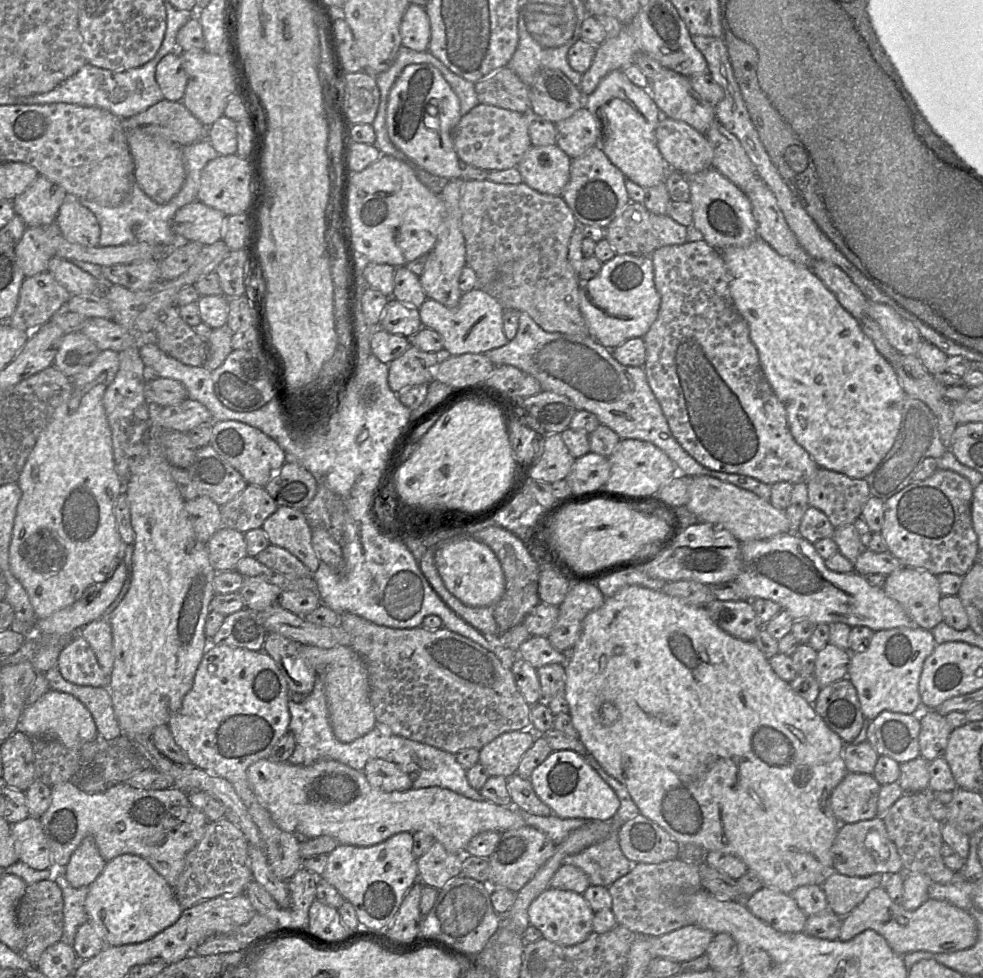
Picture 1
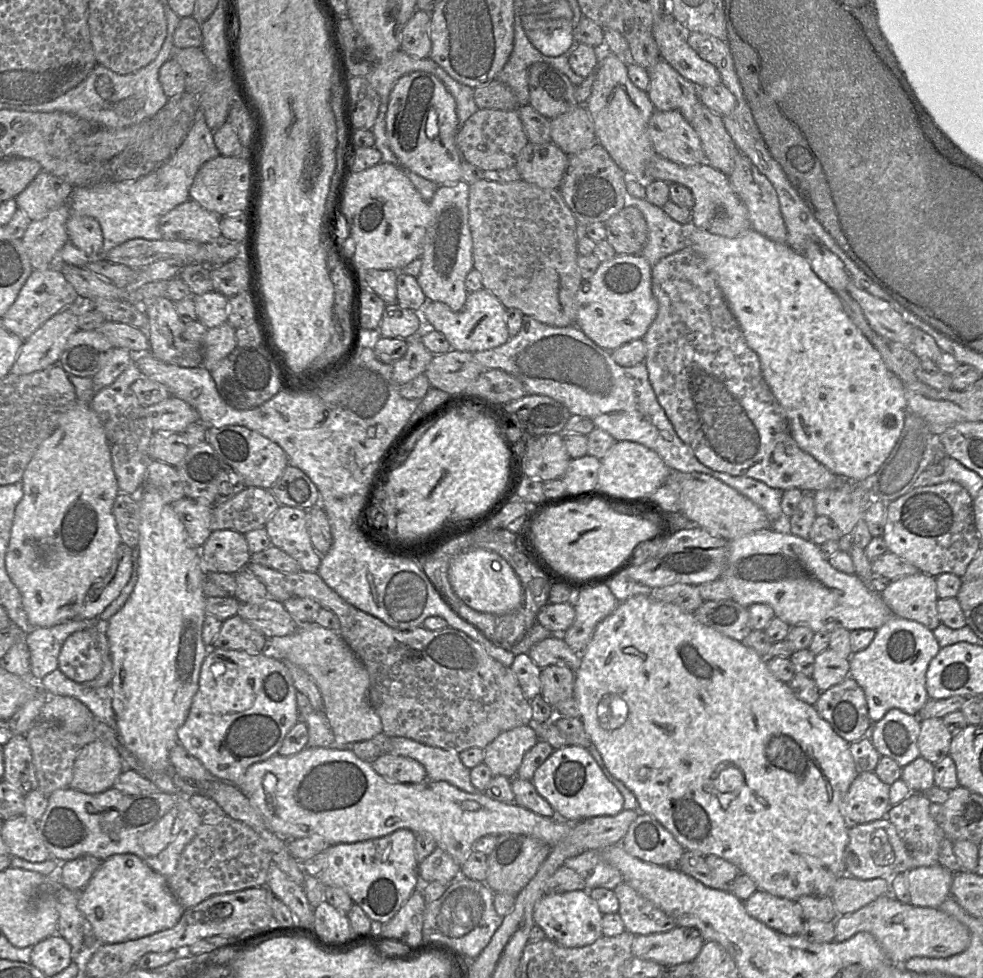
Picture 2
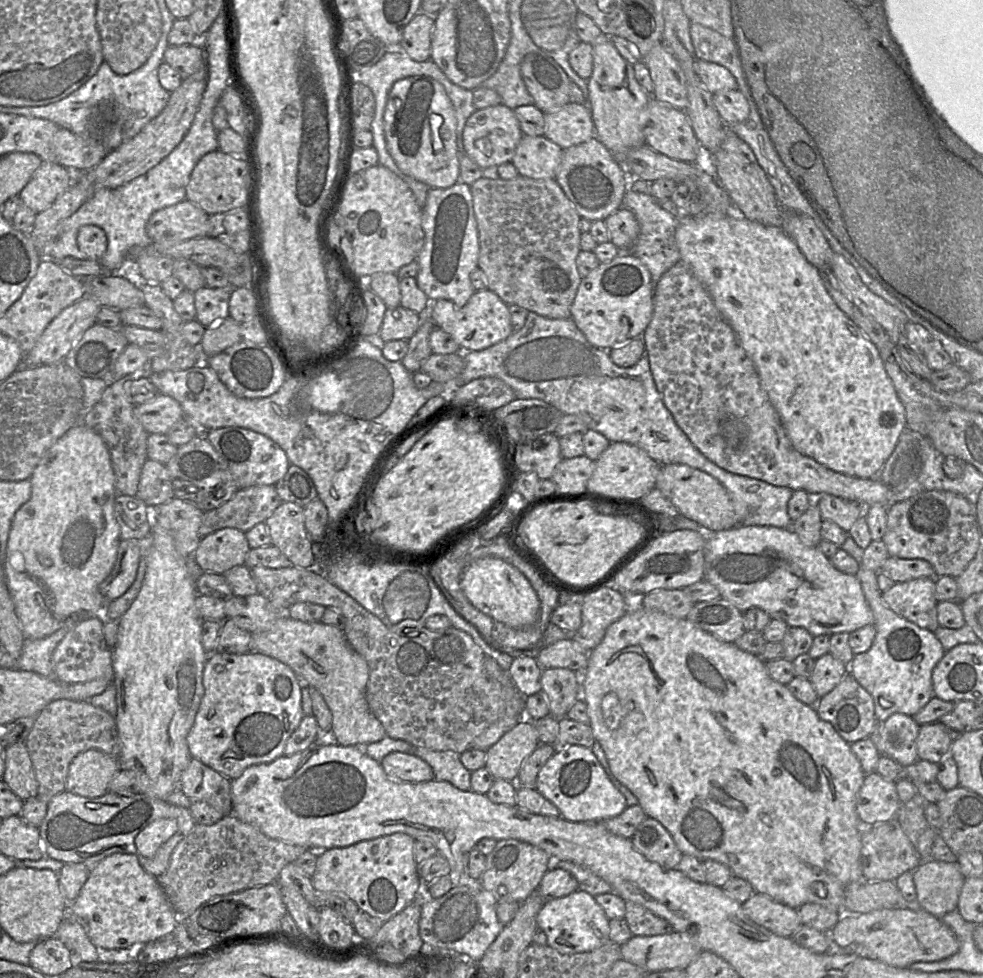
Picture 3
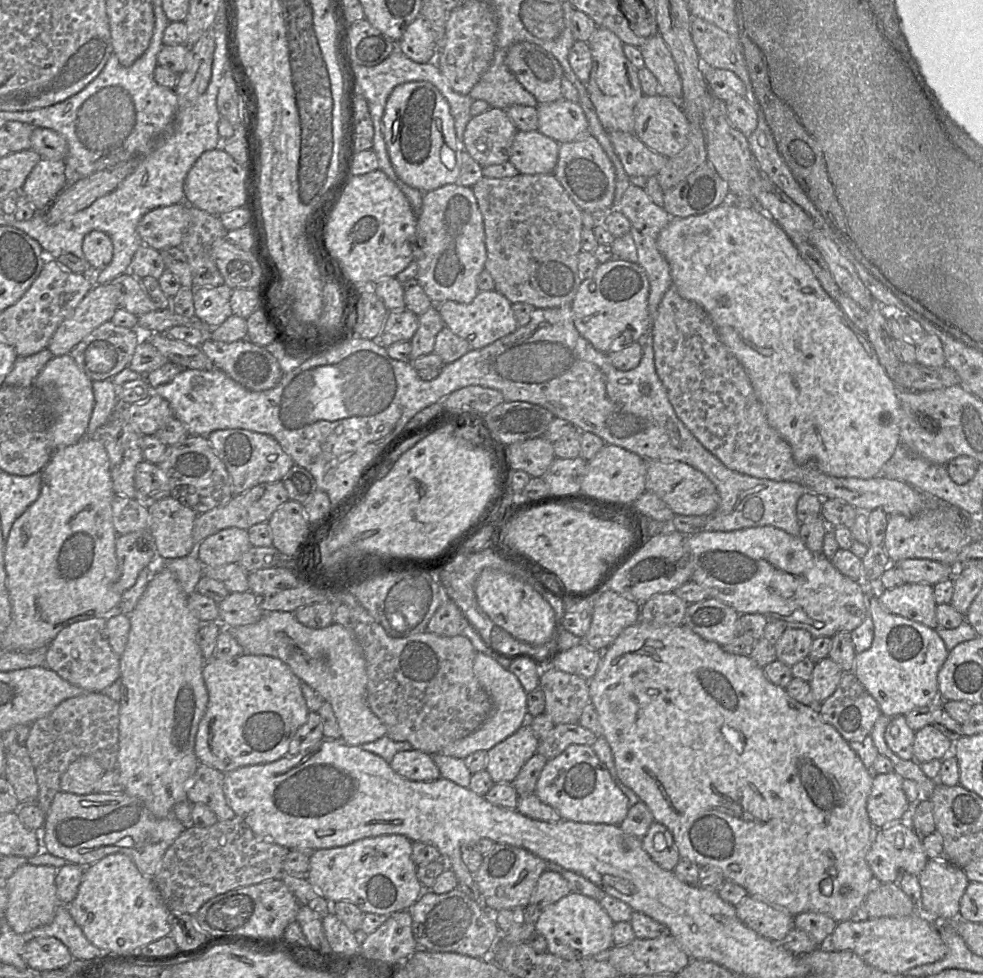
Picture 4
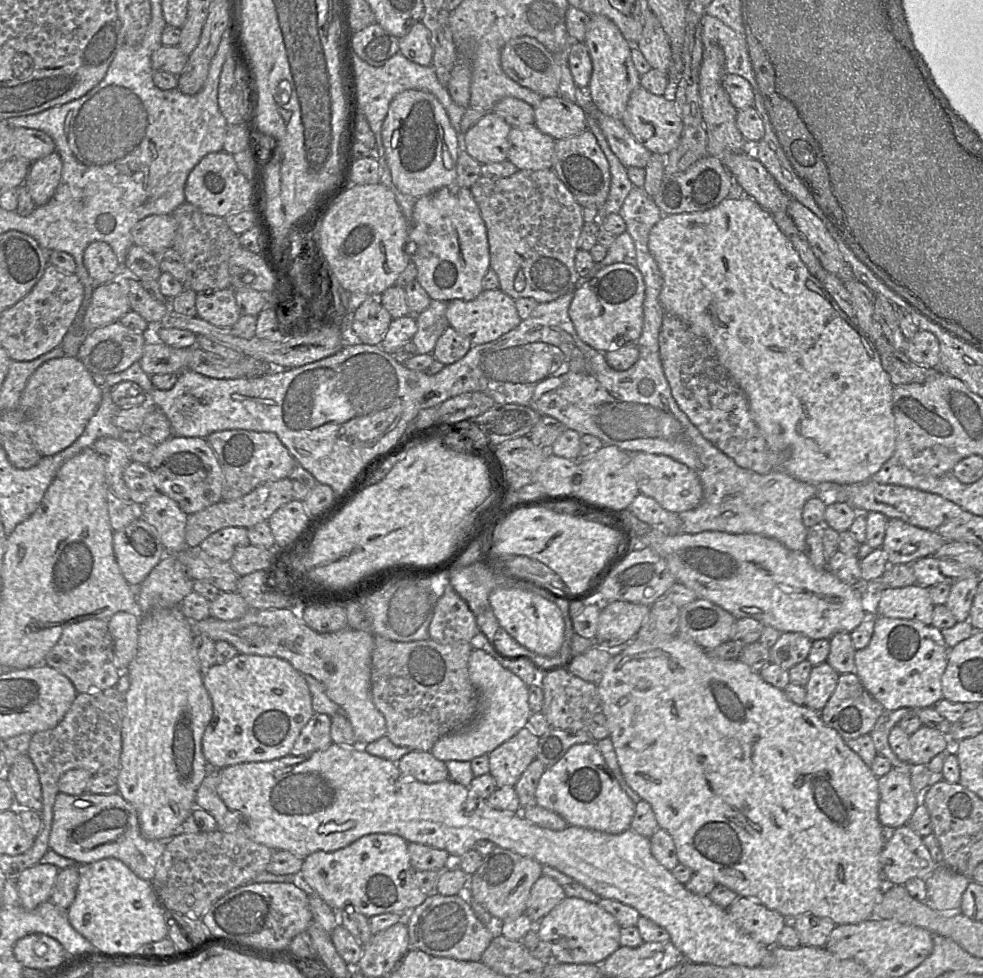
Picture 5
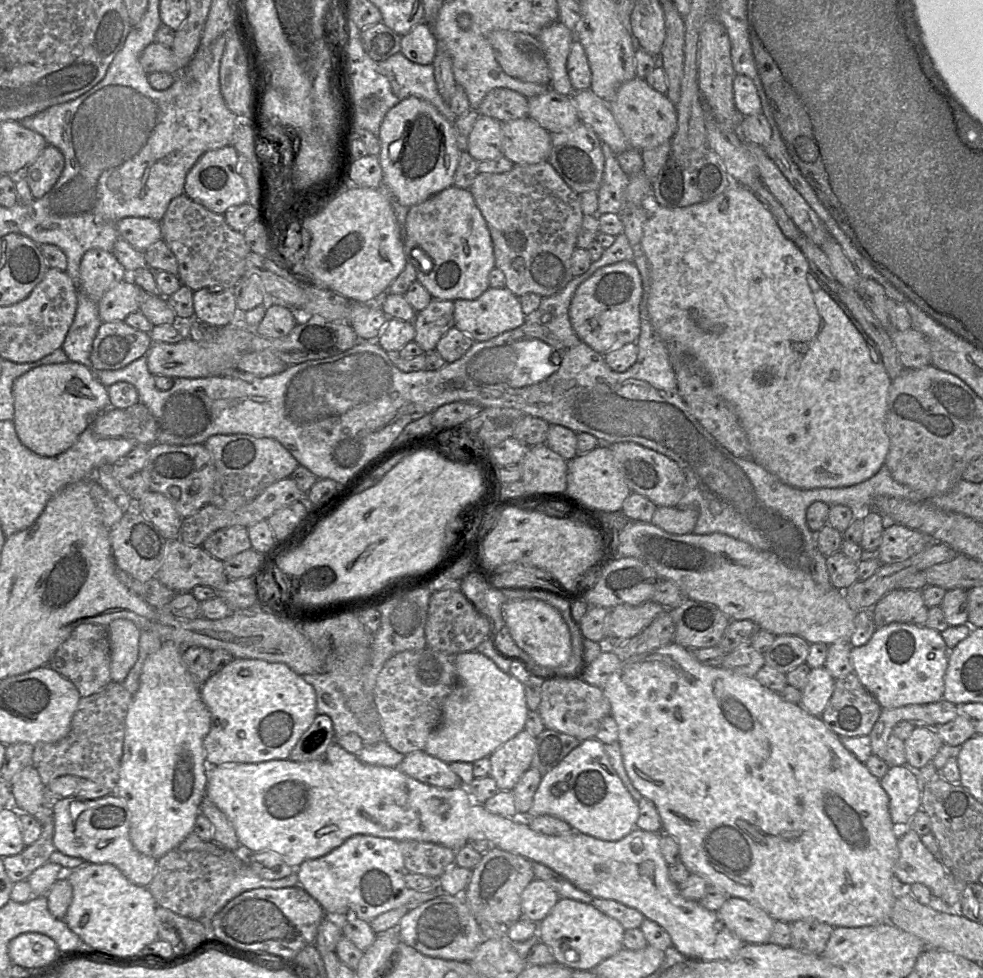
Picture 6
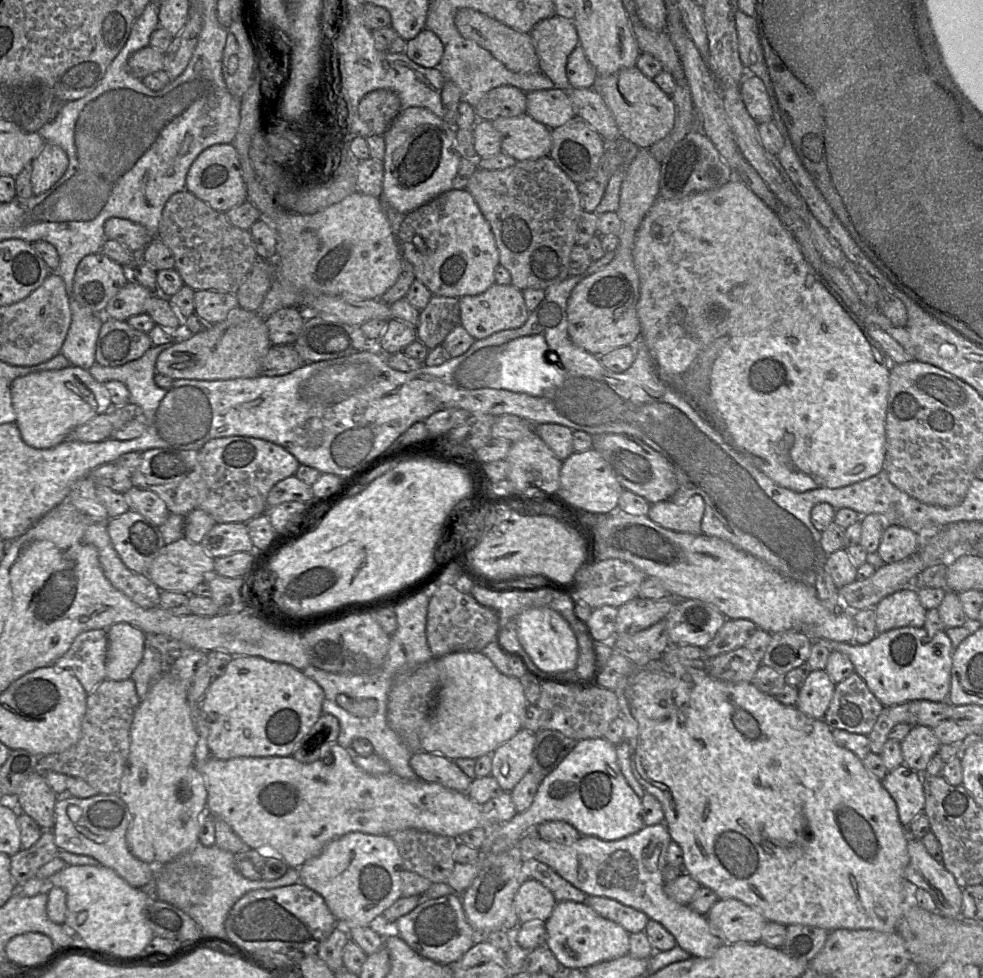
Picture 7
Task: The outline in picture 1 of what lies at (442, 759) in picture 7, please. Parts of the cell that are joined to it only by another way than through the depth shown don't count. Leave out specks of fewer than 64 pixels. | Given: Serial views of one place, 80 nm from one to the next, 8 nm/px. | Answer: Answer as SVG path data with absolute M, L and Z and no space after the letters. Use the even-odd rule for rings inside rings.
M383 759L369 760L363 773L371 786L384 792L400 792L412 788L409 775L400 770L396 764Z

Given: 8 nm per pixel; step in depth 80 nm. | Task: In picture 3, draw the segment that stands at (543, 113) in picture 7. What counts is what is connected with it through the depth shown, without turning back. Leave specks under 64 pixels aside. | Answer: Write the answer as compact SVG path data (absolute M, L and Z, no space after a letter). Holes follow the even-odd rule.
M570 101L559 109L544 114L544 136L562 149L581 144L595 137L590 109Z

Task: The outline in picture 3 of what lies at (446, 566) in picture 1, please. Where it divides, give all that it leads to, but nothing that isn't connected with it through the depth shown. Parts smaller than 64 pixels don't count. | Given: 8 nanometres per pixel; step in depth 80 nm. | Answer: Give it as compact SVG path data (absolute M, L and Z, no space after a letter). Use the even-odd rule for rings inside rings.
M485 557L468 564L462 573L462 591L474 607L512 628L527 628L539 616L540 601L529 580L506 561Z

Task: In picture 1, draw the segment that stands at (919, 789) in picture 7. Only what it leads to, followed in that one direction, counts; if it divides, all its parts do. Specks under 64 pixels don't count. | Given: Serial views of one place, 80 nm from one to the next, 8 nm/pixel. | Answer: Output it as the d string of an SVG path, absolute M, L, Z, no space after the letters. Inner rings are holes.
M847 773L830 795L830 808L840 824L878 816L881 784L873 774Z

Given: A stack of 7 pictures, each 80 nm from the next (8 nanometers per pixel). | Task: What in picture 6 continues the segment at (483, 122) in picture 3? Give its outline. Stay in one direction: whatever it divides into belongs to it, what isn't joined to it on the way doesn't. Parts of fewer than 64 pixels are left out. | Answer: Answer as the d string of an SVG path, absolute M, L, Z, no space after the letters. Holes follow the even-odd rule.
M480 115L468 136L467 152L478 162L503 156L502 122Z

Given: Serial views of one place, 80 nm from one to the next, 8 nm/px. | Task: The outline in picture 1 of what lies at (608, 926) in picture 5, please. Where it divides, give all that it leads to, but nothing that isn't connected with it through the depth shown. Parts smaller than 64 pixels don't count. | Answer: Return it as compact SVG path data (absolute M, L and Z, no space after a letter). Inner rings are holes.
M551 886L535 898L528 908L530 924L539 929L545 939L565 946L579 944L587 939L593 932L594 914L582 894Z

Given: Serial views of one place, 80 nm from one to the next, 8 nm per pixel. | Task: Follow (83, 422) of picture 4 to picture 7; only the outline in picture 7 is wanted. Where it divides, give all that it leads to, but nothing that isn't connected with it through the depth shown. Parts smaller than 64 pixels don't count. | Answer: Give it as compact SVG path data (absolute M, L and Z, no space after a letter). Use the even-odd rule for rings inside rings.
M69 366L60 370L43 370L14 379L11 383L11 401L16 425L22 440L35 449L50 449L66 440L72 431L113 407L105 385L98 382L88 370Z

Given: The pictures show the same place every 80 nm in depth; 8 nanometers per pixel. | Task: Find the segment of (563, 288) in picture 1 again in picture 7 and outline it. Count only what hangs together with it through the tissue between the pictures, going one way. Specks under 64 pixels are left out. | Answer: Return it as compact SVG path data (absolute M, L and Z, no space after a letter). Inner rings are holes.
M548 155L538 159L517 161L513 166L499 170L487 170L477 168L470 177L466 189L477 203L481 213L490 224L495 237L495 242L499 252L499 265L505 267L511 274L511 284L520 291L527 288L546 290L552 285L558 284L569 277L569 259L572 248L576 245L576 233L579 218L583 212L580 194L577 184L573 182L567 174L559 168L555 161Z

